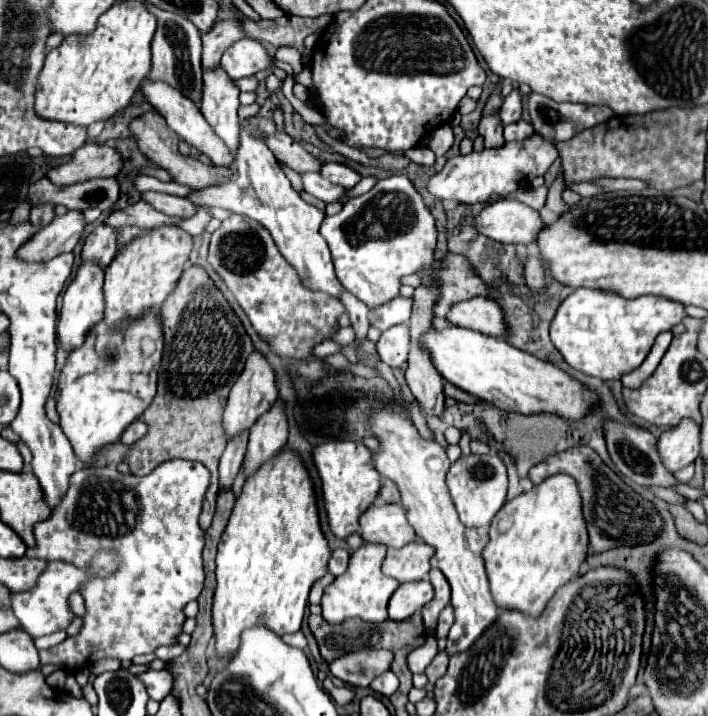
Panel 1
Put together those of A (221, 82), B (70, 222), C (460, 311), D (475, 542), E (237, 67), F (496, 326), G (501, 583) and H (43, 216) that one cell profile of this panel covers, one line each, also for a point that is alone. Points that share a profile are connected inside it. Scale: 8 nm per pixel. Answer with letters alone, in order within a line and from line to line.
A
B
C F
D
E
G
H

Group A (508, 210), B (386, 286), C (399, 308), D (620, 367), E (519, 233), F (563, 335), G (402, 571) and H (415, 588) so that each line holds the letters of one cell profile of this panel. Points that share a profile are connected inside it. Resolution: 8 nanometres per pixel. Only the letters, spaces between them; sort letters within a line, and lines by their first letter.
A E
B
C
D F
G
H

